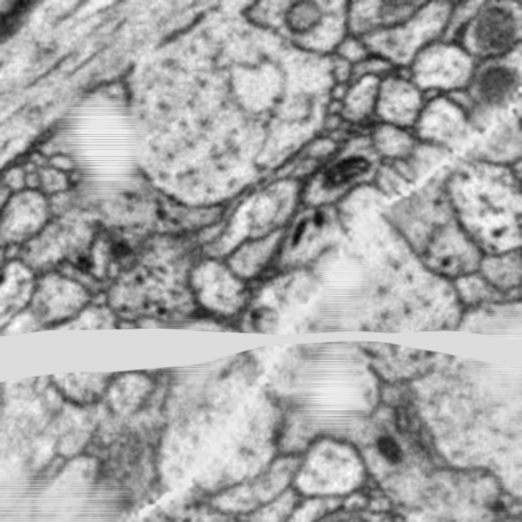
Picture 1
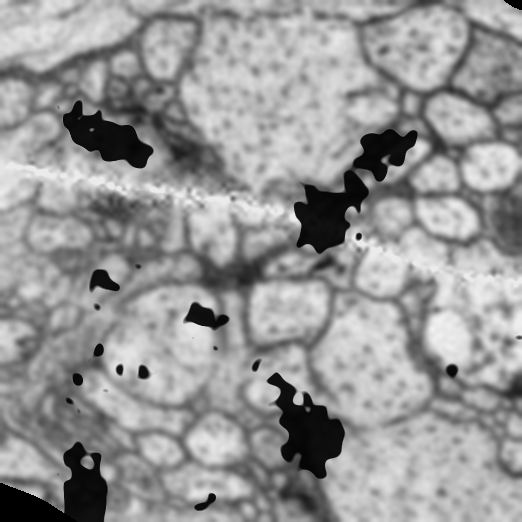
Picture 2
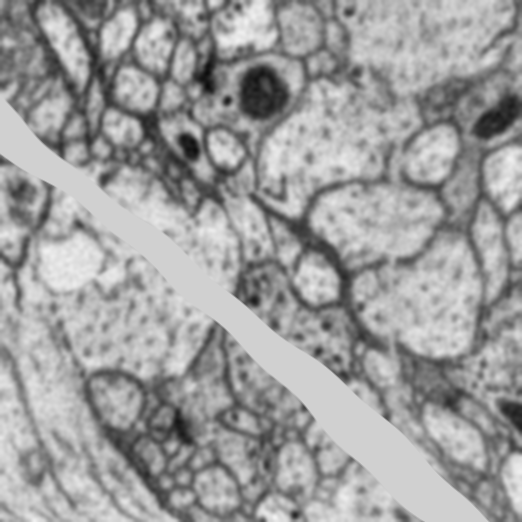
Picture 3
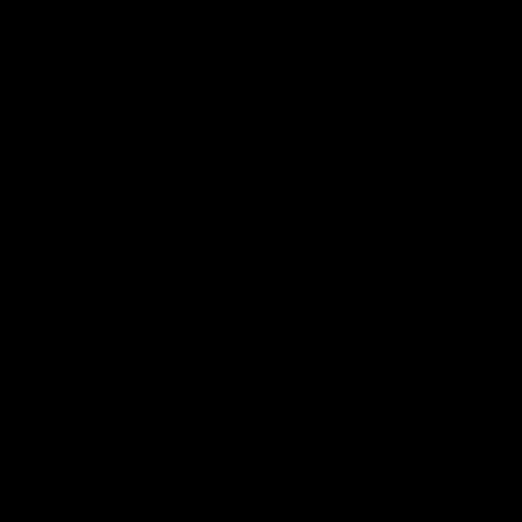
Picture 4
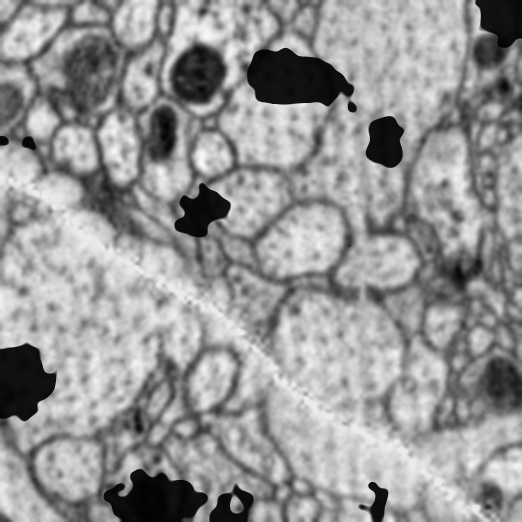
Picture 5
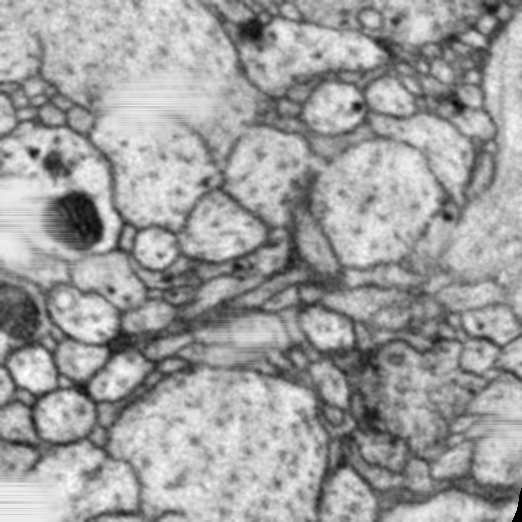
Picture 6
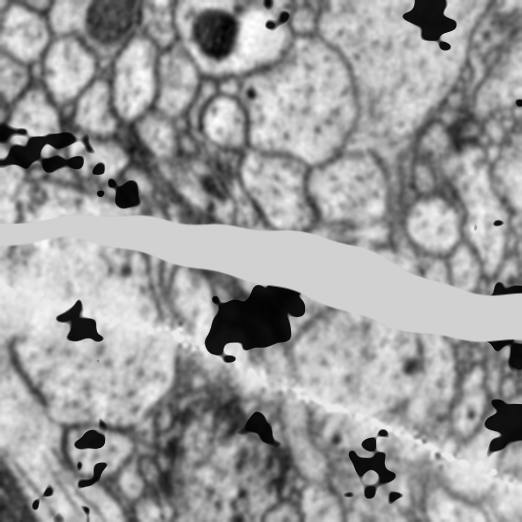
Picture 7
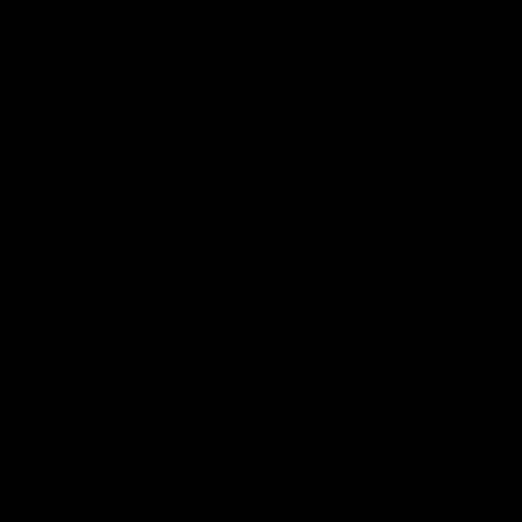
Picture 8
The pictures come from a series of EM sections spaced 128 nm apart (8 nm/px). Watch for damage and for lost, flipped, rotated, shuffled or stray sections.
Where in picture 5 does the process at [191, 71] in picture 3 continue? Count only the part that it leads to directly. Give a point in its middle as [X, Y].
[169, 131]

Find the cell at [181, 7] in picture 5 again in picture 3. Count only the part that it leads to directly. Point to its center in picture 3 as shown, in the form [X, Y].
[250, 28]

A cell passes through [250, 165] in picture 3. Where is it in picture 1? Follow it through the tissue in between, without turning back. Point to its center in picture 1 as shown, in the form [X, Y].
[308, 230]

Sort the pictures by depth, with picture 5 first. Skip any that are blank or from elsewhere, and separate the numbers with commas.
5, 6, 7, 2, 1, 3

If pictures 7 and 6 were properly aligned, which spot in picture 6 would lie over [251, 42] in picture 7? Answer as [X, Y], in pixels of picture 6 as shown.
[92, 186]

